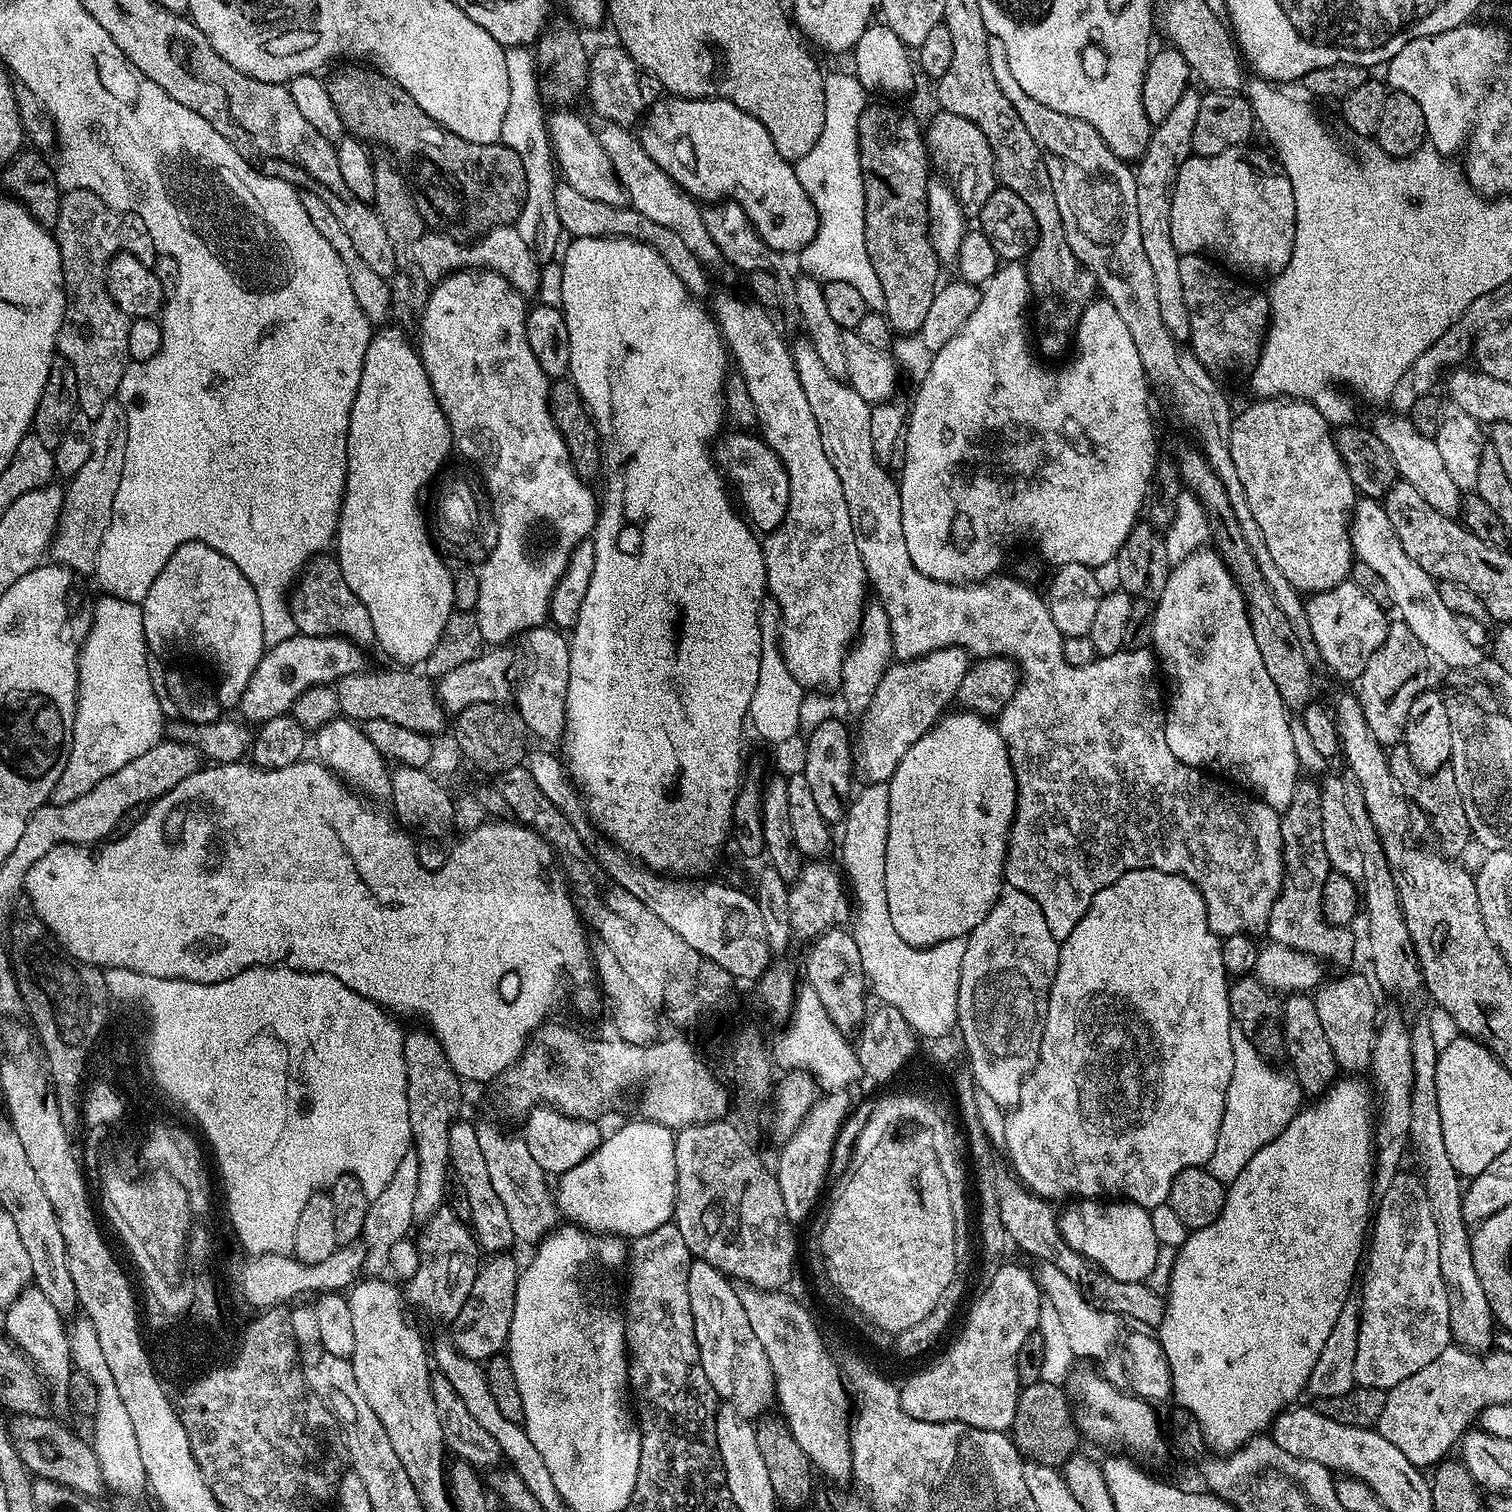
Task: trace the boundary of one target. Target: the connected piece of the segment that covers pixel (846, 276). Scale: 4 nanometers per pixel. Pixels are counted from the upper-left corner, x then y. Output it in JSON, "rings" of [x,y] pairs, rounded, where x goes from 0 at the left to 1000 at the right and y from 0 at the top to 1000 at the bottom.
{"rings":[[[563,47],[548,48],[545,51],[546,78],[541,94],[530,105],[526,106],[528,120],[541,139],[541,155],[528,167],[528,172],[532,181],[538,185],[559,185],[570,194],[570,200],[575,205],[585,202],[583,187],[578,181],[575,168],[573,165],[573,134],[571,118],[569,112],[569,76],[571,75],[575,63]]]}

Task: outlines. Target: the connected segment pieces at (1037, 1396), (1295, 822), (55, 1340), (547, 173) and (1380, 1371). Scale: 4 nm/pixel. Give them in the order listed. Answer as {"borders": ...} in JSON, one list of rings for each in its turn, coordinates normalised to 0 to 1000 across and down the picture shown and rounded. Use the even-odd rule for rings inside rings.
{"borders":[[[[689,912],[675,919],[668,949],[675,964],[679,966],[700,972],[713,960],[712,942],[709,940],[710,931],[704,919],[702,916]]],[[[860,515],[857,517],[856,528],[853,528],[853,533],[847,540],[847,548],[849,583],[840,602],[838,621],[842,624],[857,627],[876,638],[893,637],[894,629],[897,627],[897,619],[894,616],[895,614],[881,612],[875,606],[874,586],[880,575],[877,567],[877,557],[874,557],[874,528],[870,515]]],[[[20,851],[17,854],[12,856],[12,858],[9,858],[6,865],[2,866],[1,870],[3,870],[3,878],[2,880],[5,886],[19,897],[27,911],[40,910],[40,915],[44,917],[49,907],[45,888],[45,878],[43,871],[36,866],[33,858],[30,858],[28,853]]],[[[344,30],[343,31],[337,31],[337,32],[334,32],[333,32],[333,36],[335,37],[335,52],[337,52],[337,59],[337,59],[337,64],[337,64],[337,69],[335,71],[335,76],[334,76],[334,80],[332,81],[332,89],[331,89],[331,93],[331,95],[333,95],[335,96],[336,98],[340,99],[341,102],[344,104],[345,106],[345,111],[347,113],[348,113],[348,120],[349,120],[349,125],[348,125],[348,128],[347,131],[347,135],[346,138],[344,140],[343,144],[341,147],[341,150],[343,152],[343,155],[344,155],[344,157],[345,158],[345,160],[347,160],[348,163],[351,165],[351,167],[353,168],[353,171],[356,173],[358,175],[363,174],[364,173],[366,173],[367,171],[367,167],[370,166],[370,162],[369,163],[370,160],[370,156],[372,157],[373,153],[371,149],[371,147],[369,146],[369,140],[367,138],[366,136],[366,126],[368,125],[368,110],[367,110],[367,106],[366,104],[365,103],[365,97],[364,97],[364,93],[362,91],[362,87],[362,87],[362,81],[361,81],[361,75],[360,74],[359,75],[357,69],[358,69],[358,63],[357,62],[357,52],[356,52],[356,48],[355,44],[354,42],[354,38],[353,37],[353,35],[349,32],[347,31],[346,30]]],[[[925,774],[919,786],[912,789],[898,854],[899,852],[899,876],[896,900],[896,911],[899,917],[917,919],[924,917],[925,914],[929,913],[933,909],[940,906],[940,903],[945,903],[961,888],[959,861],[956,858],[956,851],[951,837],[951,813],[948,812],[948,803],[946,801],[946,792],[943,792],[942,782],[936,774]]]]}

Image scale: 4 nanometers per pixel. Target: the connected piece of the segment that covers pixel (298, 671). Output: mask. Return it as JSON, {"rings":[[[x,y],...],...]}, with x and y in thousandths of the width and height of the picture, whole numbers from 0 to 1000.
{"rings":[[[196,419],[189,422],[189,425],[179,427],[171,438],[168,446],[165,446],[165,452],[163,453],[163,459],[160,459],[157,471],[162,474],[162,477],[169,476],[169,478],[190,474],[192,472],[194,464],[204,455],[220,454],[229,446],[241,444],[241,431],[241,429],[239,427],[223,420]]]}

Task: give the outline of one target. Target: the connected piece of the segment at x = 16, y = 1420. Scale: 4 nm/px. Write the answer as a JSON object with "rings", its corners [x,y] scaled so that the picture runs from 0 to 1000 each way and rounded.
{"rings":[[[9,936],[8,942],[5,942],[5,948],[7,950],[9,957],[13,968],[16,968],[22,977],[28,979],[34,979],[48,987],[52,987],[54,990],[63,991],[65,987],[69,986],[67,978],[67,970],[62,962],[60,954],[53,950],[50,950],[42,942],[37,939],[34,939],[34,936],[17,937]]]}

